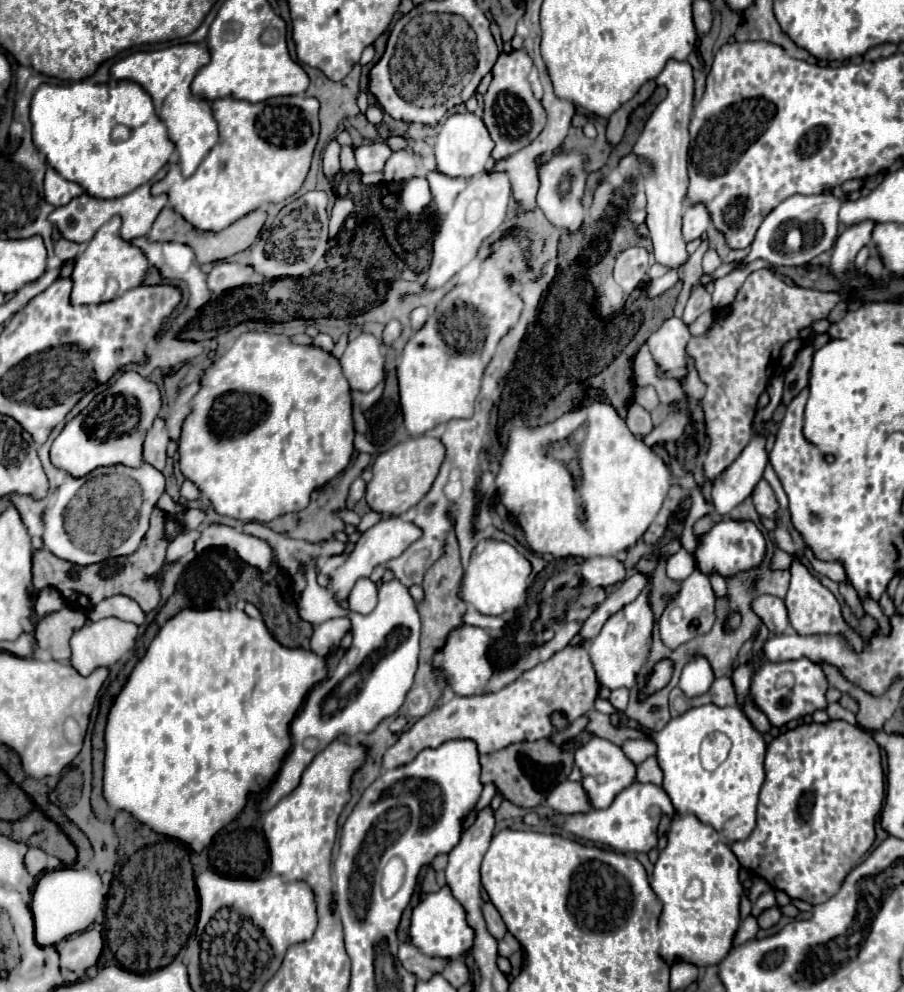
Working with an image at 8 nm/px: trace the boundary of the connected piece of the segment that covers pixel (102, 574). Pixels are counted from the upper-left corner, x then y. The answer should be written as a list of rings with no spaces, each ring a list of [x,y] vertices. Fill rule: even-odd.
[[[155,508],[151,514],[151,526],[139,546],[139,550],[127,558],[111,558],[107,562],[99,564],[89,564],[89,566],[79,566],[71,564],[67,560],[61,560],[53,556],[49,550],[35,550],[33,552],[33,586],[35,590],[43,588],[57,588],[61,596],[65,598],[67,606],[79,608],[79,610],[91,610],[97,606],[101,600],[123,594],[135,600],[143,612],[157,610],[161,604],[161,572],[165,566],[165,556],[167,556],[167,546],[169,540],[165,538],[165,522],[167,522],[167,512],[161,508]]]

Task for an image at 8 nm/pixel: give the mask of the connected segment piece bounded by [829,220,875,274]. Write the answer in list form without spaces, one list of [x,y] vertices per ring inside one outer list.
[[[863,220],[857,224],[851,224],[845,228],[845,232],[837,238],[837,246],[829,264],[829,270],[833,274],[843,274],[847,268],[853,264],[857,252],[871,242],[875,222],[873,220]]]

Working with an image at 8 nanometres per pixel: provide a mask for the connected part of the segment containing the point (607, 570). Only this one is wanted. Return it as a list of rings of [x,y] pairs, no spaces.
[[[613,556],[589,558],[583,562],[577,576],[587,580],[587,586],[613,586],[625,578],[625,564]]]

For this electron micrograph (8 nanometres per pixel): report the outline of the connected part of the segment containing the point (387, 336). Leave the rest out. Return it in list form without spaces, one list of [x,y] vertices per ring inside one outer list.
[[[391,320],[383,330],[383,344],[387,344],[387,346],[393,344],[399,338],[399,334],[401,334],[401,324],[397,320]]]

